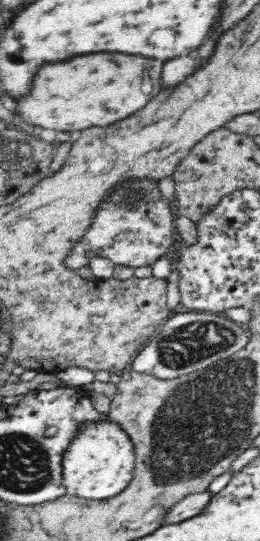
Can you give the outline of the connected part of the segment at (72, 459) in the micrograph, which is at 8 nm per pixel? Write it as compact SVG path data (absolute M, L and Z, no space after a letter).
M114 420L92 421L80 431L64 451L62 475L66 494L86 500L106 500L128 487L134 473L134 448L130 436Z

